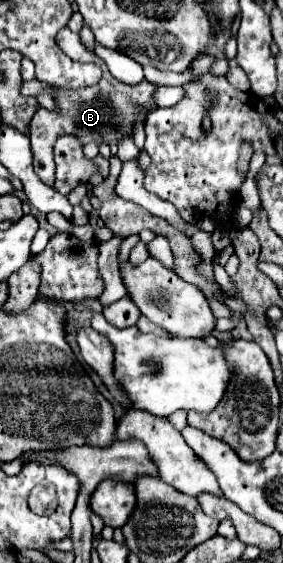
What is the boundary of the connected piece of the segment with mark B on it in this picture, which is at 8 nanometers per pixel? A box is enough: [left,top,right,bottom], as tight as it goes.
[28,28,156,186]

